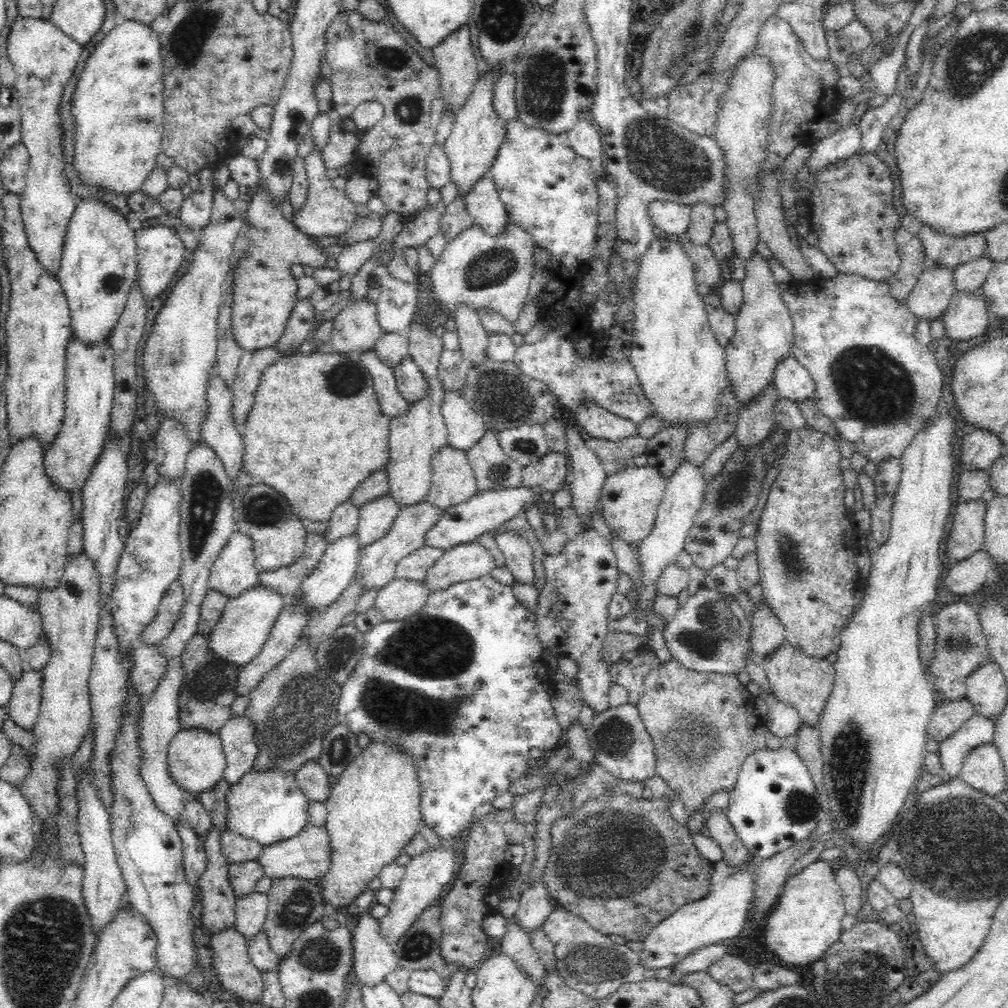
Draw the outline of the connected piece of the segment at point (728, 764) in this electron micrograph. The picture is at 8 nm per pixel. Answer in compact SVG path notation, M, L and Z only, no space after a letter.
M673 656L646 675L644 686L644 694L635 705L647 731L652 735L658 761L656 775L660 775L668 783L668 787L678 793L691 816L713 793L731 790L746 758L752 752L765 748L764 722L755 713L753 694L736 675L690 670Z

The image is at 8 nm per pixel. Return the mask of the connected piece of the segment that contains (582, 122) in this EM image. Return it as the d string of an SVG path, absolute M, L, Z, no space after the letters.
M579 119L567 131L568 145L570 145L580 156L592 160L603 155L602 137L599 128L587 119Z

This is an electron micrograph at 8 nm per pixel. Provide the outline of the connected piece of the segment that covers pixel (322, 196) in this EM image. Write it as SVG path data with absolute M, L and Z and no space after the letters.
M314 150L304 157L305 171L308 179L308 194L306 202L294 210L292 224L299 230L312 237L340 236L355 224L358 215L356 204L352 202L344 190L336 189L332 180L328 178L326 165L322 158L322 151Z

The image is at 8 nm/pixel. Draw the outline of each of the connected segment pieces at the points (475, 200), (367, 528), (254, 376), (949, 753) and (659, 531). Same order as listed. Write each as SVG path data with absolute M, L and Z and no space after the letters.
M490 170L485 172L464 197L473 222L479 224L488 234L498 234L506 228L507 212Z
M388 493L378 496L359 508L359 525L356 529L362 547L372 544L390 530L394 519L402 510L399 502Z
M276 346L242 353L231 386L232 394L234 394L234 410L232 413L234 413L235 422L238 422L238 426L241 428L247 422L247 417L254 405L255 392L262 372L280 358L282 356L279 356L279 350Z
M976 713L964 723L960 730L940 743L940 760L944 772L950 776L950 779L959 775L964 758L970 750L980 744L993 743L996 723L996 718Z
M685 458L675 468L674 474L670 478L666 478L665 491L657 510L654 528L644 540L639 542L638 560L642 564L642 590L640 590L640 602L633 610L642 610L642 608L653 606L658 576L668 564L677 560L682 550L685 550L685 540L692 526L694 515L700 508L702 492L705 487L703 467L685 460Z

